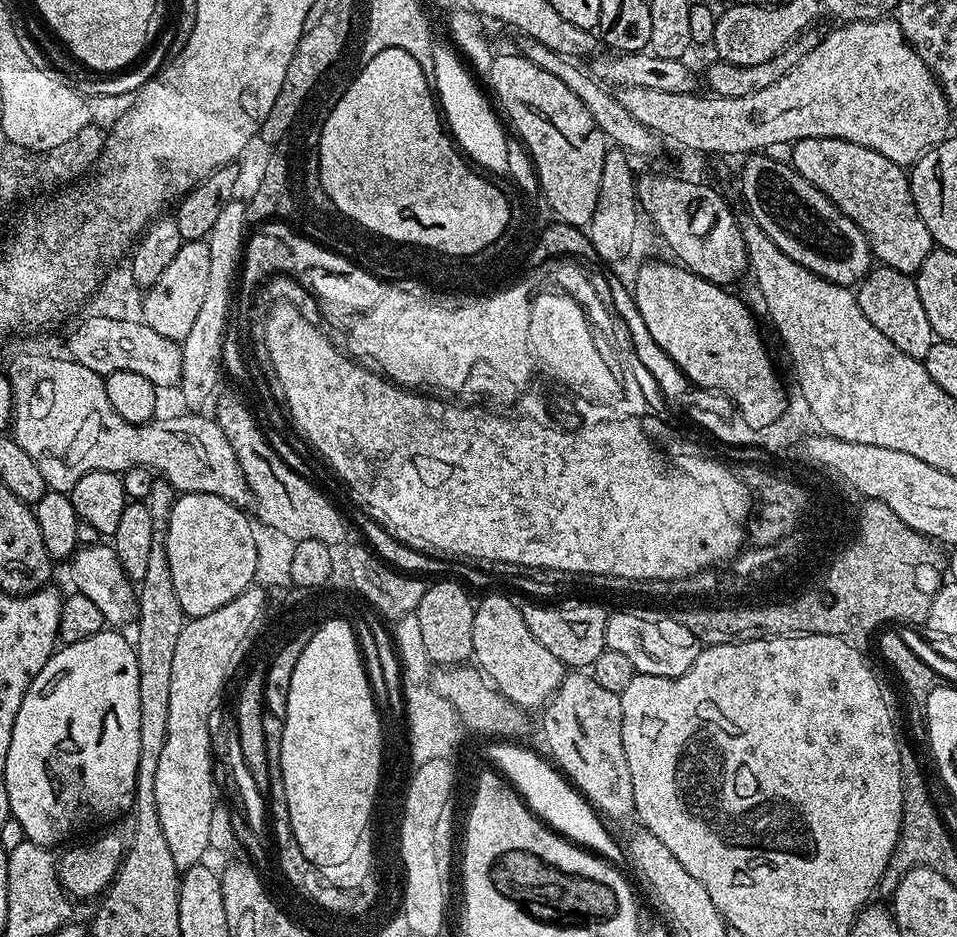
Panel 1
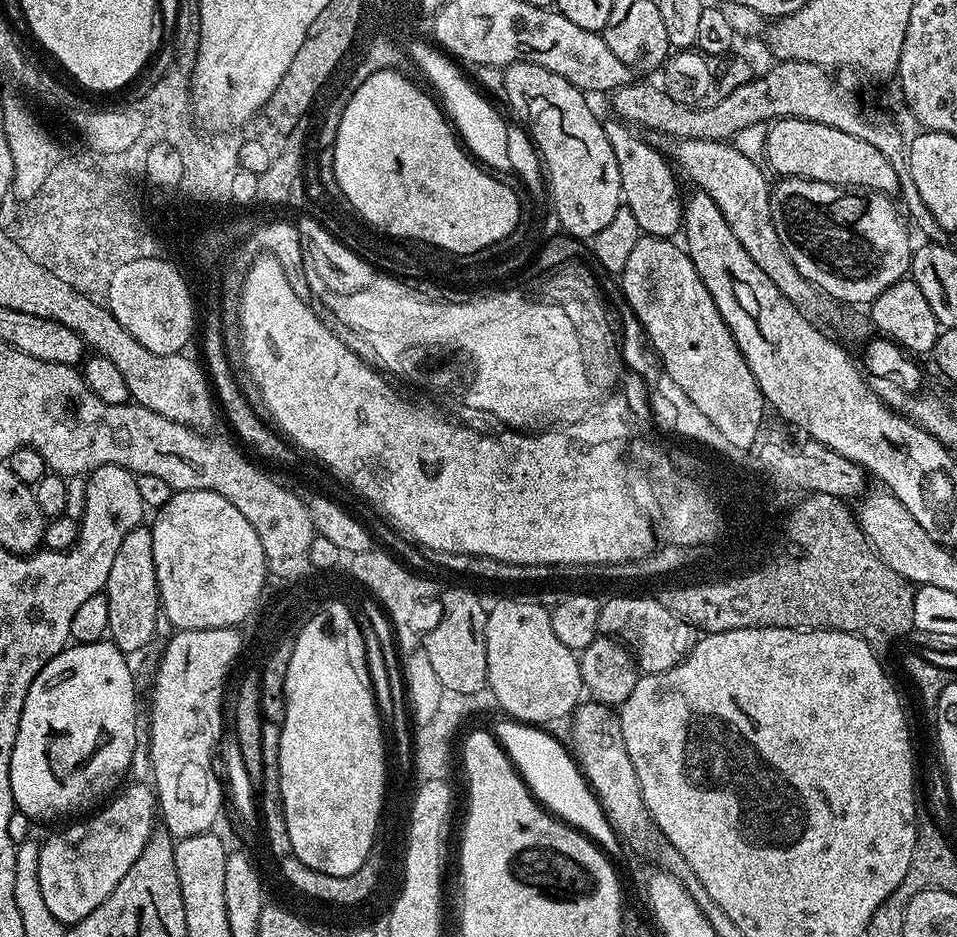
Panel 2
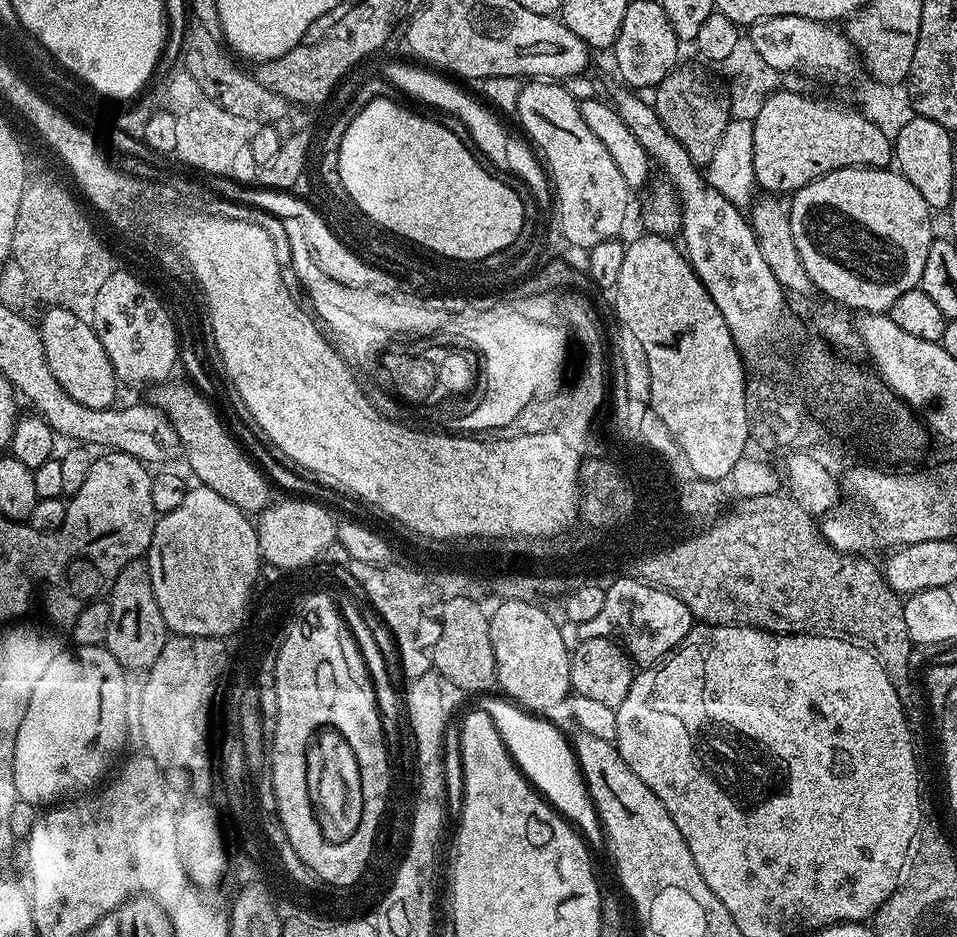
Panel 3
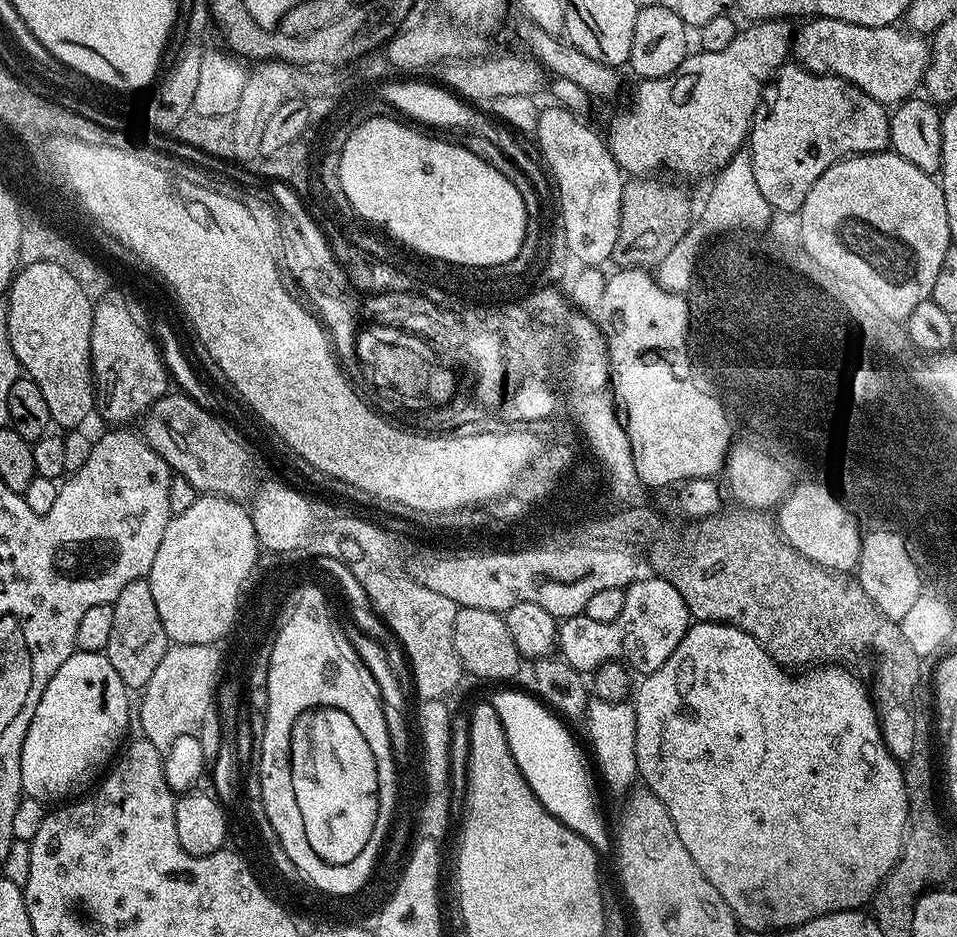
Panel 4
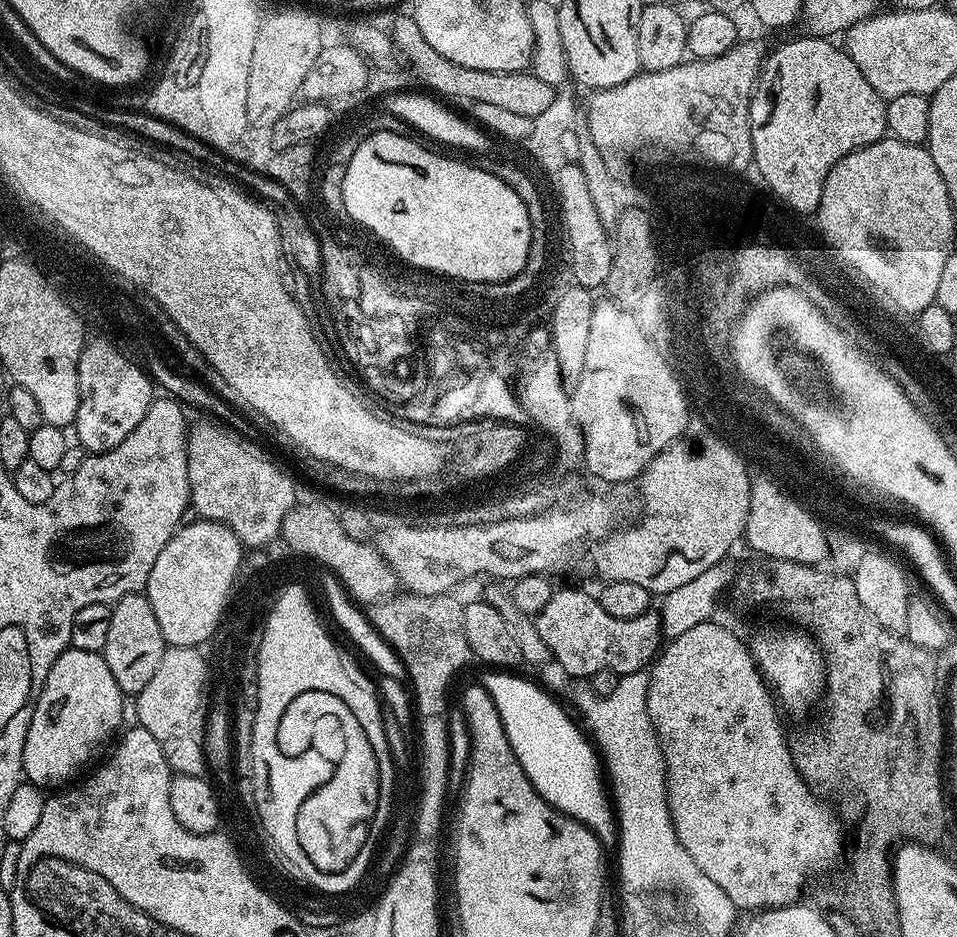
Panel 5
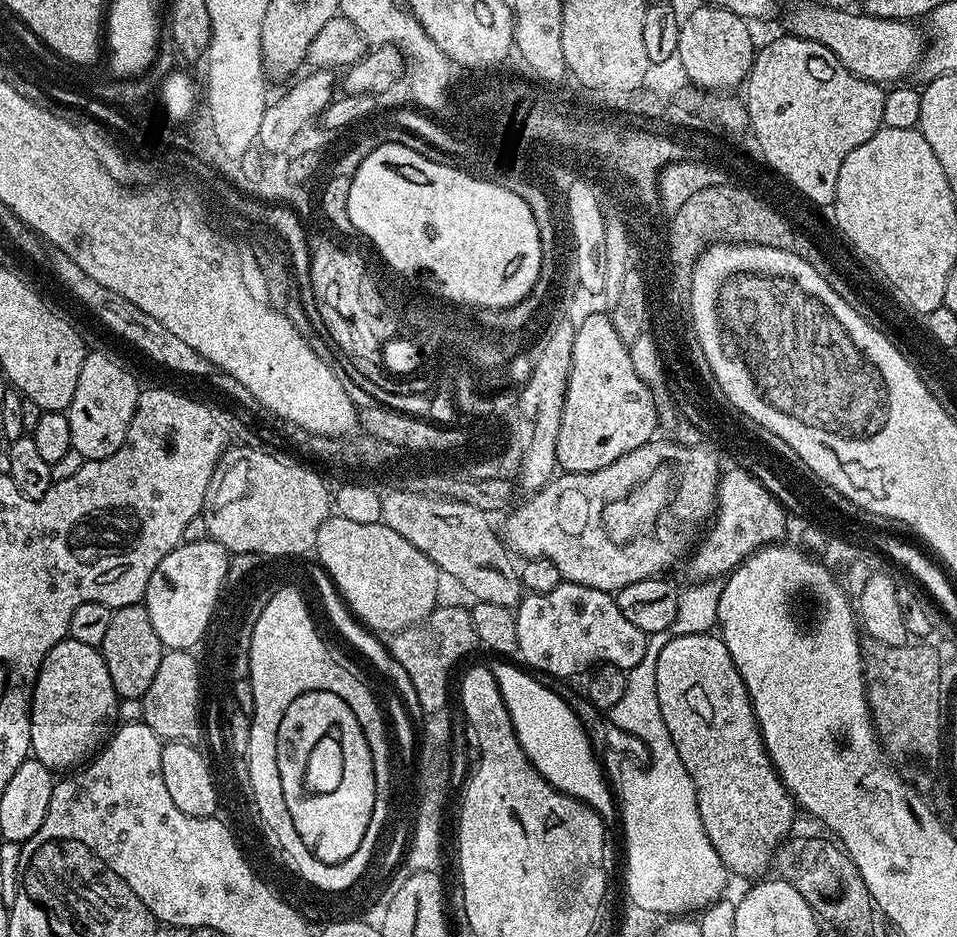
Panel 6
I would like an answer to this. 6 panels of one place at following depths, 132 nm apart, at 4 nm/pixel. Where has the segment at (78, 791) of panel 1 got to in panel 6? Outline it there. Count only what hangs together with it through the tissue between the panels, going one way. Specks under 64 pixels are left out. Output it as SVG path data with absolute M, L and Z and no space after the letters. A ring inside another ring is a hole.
M71 638L60 640L58 646L54 646L46 654L36 684L32 687L31 755L53 770L75 769L91 761L99 753L102 742L111 737L117 724L118 697L114 690L114 682L110 682L110 670L106 670L104 657L97 649L86 646L86 642L78 642Z

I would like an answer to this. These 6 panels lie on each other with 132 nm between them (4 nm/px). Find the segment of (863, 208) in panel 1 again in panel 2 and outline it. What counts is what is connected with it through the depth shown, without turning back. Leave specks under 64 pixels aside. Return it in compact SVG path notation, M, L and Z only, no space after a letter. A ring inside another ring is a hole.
M777 119L769 127L764 142L764 160L780 178L793 176L799 180L821 180L853 190L875 190L889 194L895 193L899 186L893 166L877 147L854 134L846 134L843 130L814 121Z

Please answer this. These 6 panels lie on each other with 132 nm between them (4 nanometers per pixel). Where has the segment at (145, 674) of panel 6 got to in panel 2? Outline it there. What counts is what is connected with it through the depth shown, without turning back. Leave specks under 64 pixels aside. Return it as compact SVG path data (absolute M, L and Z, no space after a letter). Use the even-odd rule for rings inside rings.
M151 527L135 528L126 534L126 538L122 538L122 546L118 546L118 555L110 565L110 574L106 578L102 594L110 606L108 636L111 643L125 654L133 654L139 648L146 647L156 632L156 619L159 621L162 616Z

